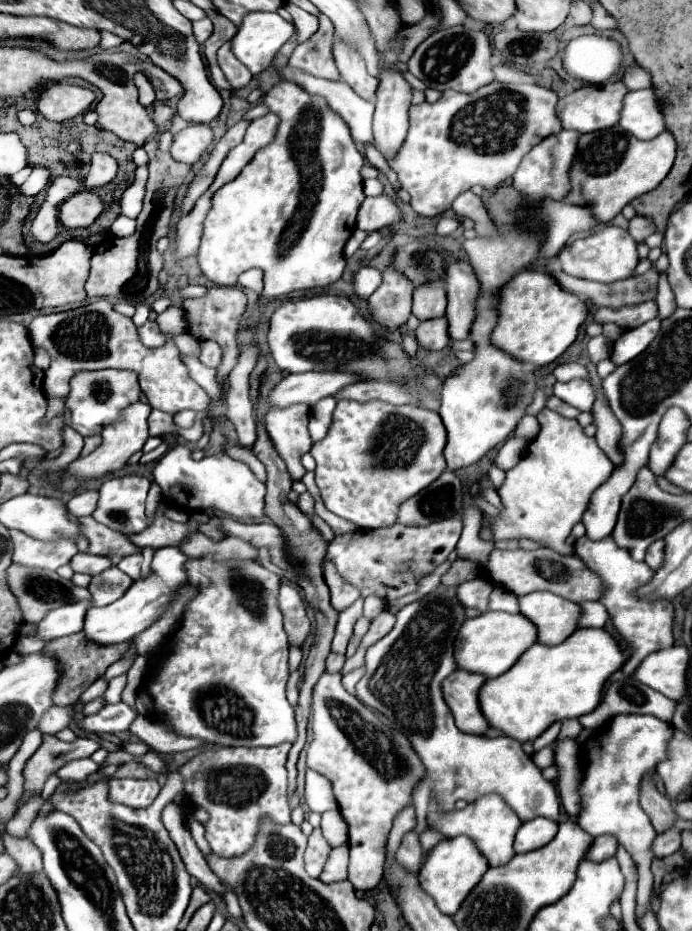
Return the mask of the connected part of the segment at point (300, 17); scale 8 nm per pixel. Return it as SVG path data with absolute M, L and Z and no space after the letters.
M287 3L285 9L291 13L291 17L293 17L293 21L295 21L295 29L297 29L297 39L299 39L299 43L307 41L307 39L317 31L317 17L311 15L311 13L307 13L307 11L303 11L303 9L299 9L299 7L293 5L293 3Z

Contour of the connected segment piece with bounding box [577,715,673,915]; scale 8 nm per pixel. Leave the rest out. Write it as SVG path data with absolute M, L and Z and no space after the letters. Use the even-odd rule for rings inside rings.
M615 715L607 729L599 729L593 741L585 749L585 775L581 783L583 811L579 813L579 825L591 837L613 835L631 853L639 871L637 889L637 915L645 911L649 893L653 887L651 875L651 843L657 837L653 825L639 805L639 783L643 773L655 771L655 765L665 759L667 741L671 739L673 727L657 717L649 715Z

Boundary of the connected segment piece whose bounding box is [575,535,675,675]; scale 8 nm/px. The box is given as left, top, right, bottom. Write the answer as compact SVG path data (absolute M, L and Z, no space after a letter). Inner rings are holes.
M587 535L579 537L575 541L575 555L581 557L583 563L593 573L597 573L605 583L605 591L603 591L599 601L609 611L609 617L613 621L615 631L629 645L629 659L623 665L625 675L631 675L635 671L635 667L643 661L645 655L673 645L673 613L675 613L673 605L663 603L663 601L647 603L647 601L633 599L633 595L631 595L637 587L645 585L653 577L653 569L647 567L647 563L633 561L625 549L621 549L613 543L611 535L601 539L601 541L591 541Z

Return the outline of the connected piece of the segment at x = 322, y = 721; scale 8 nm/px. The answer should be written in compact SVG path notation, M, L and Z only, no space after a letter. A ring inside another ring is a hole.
M323 673L313 689L313 739L307 745L307 767L327 777L333 785L333 795L339 803L343 819L349 823L349 881L355 889L369 891L379 885L383 877L383 863L385 863L385 845L387 835L391 831L393 819L401 809L411 805L415 785L427 777L425 765L421 763L419 755L413 751L409 739L401 735L397 729L387 727L369 707L365 707L357 697L349 695L341 685L339 673Z

